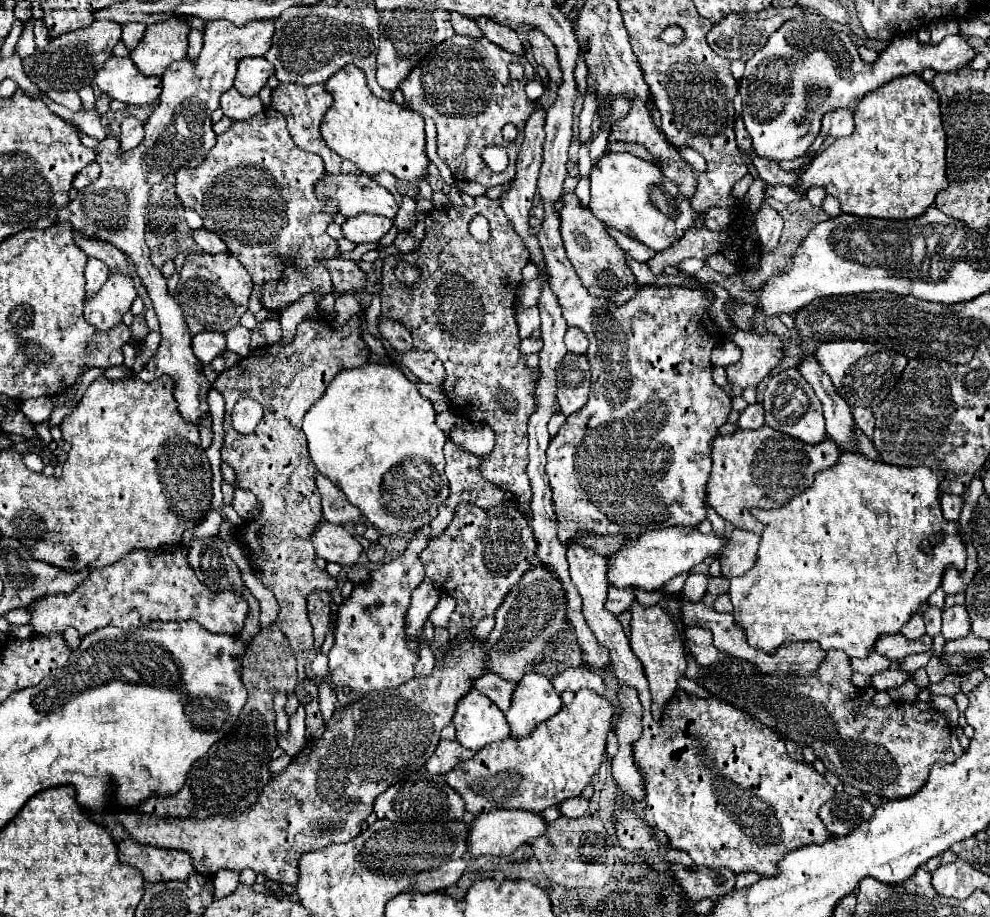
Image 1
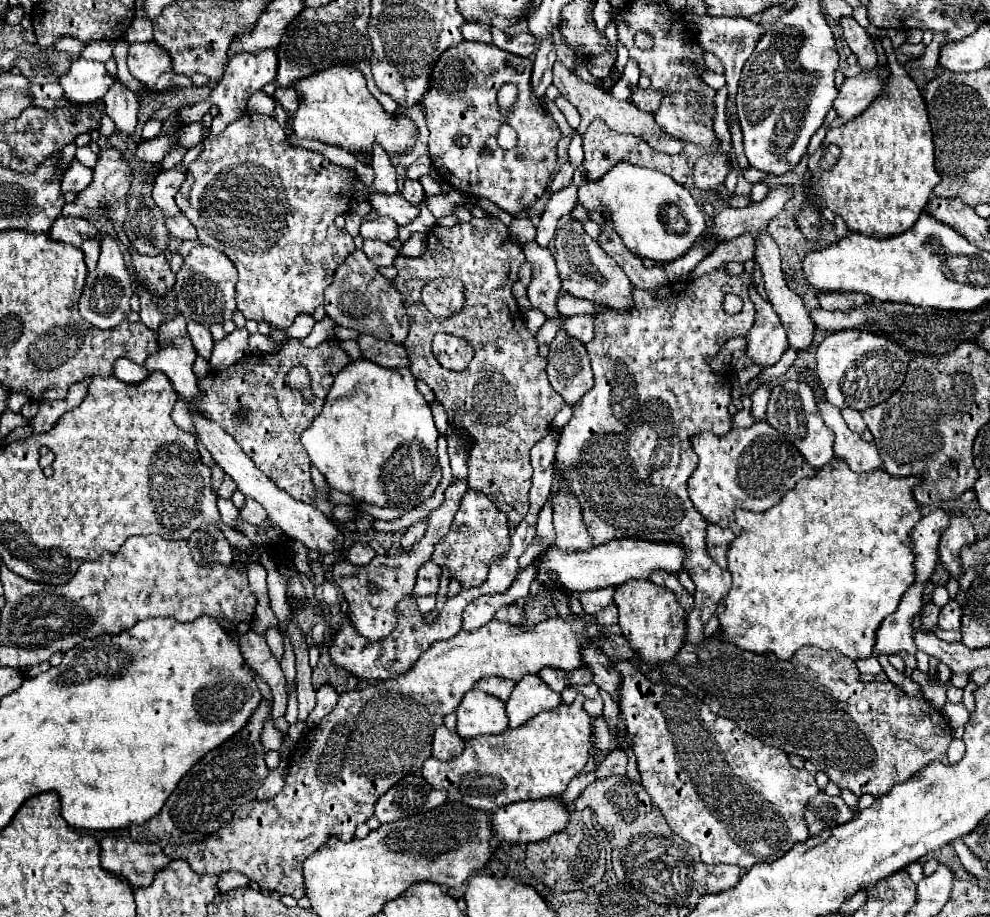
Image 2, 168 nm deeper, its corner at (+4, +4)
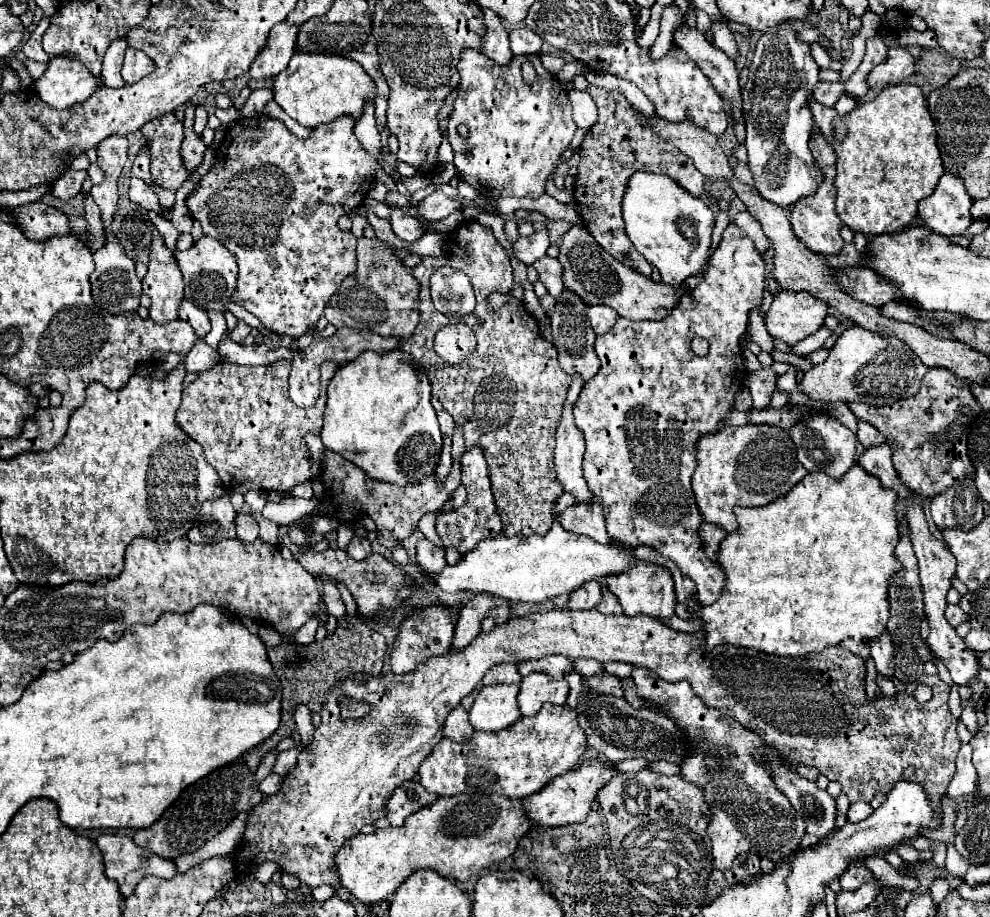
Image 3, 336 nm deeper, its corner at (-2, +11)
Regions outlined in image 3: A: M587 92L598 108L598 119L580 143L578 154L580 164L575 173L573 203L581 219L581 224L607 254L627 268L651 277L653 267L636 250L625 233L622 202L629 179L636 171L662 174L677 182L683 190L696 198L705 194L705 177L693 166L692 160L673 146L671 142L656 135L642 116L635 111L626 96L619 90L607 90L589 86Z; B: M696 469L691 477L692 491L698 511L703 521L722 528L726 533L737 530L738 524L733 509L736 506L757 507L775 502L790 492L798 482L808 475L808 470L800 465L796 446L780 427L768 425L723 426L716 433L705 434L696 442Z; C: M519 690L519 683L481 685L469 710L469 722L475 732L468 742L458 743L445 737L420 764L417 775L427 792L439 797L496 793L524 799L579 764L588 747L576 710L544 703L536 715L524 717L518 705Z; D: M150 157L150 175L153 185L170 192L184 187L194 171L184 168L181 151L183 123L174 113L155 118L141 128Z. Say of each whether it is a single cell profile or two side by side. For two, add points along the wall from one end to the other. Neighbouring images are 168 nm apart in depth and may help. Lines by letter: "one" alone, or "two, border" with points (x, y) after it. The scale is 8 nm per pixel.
A: one
B: one
C: two, border (522, 716), (514, 723), (497, 731), (475, 731)
D: one

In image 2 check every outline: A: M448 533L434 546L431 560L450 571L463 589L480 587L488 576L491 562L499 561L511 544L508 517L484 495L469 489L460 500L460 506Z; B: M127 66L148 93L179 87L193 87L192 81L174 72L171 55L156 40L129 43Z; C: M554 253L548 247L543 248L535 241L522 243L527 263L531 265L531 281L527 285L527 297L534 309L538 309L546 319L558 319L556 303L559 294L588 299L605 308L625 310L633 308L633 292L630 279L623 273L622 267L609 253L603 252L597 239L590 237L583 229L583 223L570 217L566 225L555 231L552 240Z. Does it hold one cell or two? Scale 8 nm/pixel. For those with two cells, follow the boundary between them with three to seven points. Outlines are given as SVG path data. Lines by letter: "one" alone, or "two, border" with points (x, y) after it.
A: one
B: one
C: two, border (553, 255), (560, 280), (561, 293)

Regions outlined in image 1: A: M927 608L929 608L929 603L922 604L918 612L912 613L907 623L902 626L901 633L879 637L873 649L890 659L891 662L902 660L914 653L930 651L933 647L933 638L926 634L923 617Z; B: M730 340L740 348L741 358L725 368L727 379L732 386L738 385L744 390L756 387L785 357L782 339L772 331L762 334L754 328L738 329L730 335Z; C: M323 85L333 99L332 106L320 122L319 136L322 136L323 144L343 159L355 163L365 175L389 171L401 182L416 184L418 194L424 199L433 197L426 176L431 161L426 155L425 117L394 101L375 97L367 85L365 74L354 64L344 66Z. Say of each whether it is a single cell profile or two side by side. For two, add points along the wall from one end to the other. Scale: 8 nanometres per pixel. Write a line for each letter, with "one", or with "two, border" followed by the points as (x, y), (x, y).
A: two, border (901, 631), (911, 639), (925, 634)
B: one
C: one

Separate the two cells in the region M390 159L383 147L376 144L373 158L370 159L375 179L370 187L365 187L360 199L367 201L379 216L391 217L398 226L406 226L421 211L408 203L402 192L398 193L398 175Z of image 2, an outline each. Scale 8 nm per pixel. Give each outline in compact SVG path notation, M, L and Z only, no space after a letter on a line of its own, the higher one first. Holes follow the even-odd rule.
M376 144L373 158L370 159L370 165L374 168L375 179L370 187L365 187L360 198L361 200L367 201L367 196L372 191L384 193L385 195L392 195L398 192L398 175L390 159L383 147Z
M372 191L367 196L367 203L379 216L391 217L398 226L408 225L421 212L419 207L414 207L404 199L402 192L385 195Z

